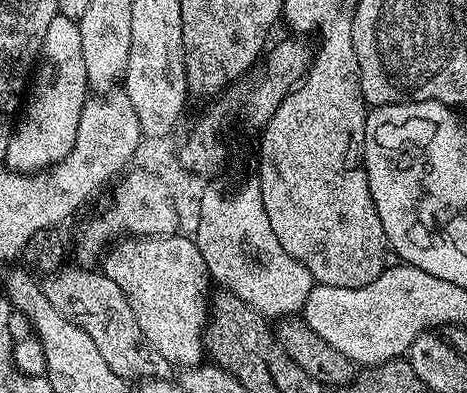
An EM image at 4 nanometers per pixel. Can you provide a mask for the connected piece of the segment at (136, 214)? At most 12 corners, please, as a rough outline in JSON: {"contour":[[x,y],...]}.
{"contour":[[132,167],[108,210],[76,233],[75,264],[95,266],[125,235],[180,229],[172,187]]}

